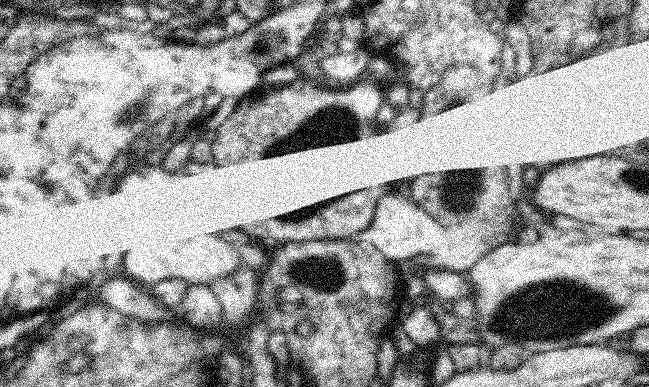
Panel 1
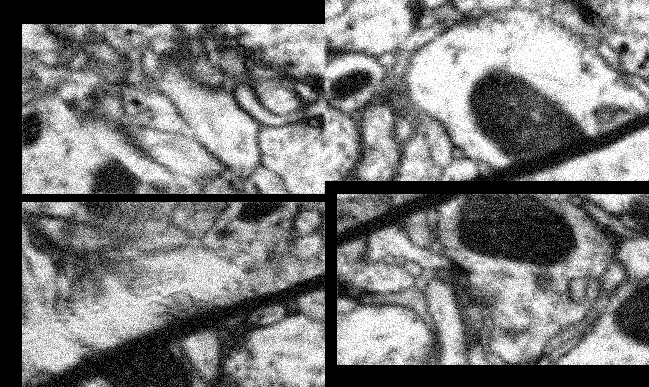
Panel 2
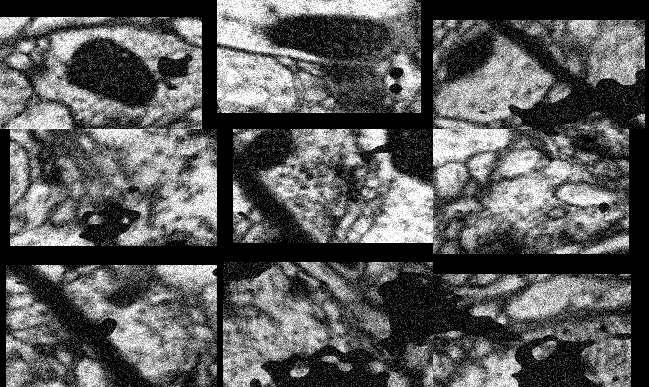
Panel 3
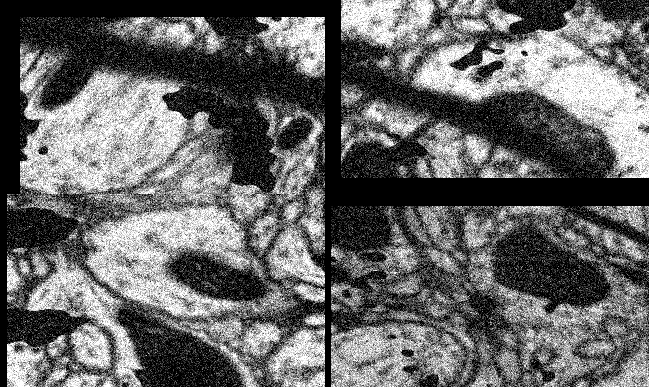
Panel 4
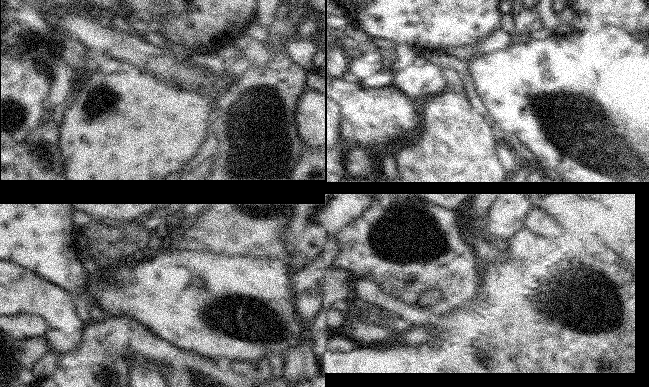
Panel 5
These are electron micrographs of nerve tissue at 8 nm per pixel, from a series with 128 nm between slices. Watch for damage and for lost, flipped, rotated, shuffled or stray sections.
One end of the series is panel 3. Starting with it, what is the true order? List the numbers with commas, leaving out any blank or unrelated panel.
3, 1, 5, 4, 2

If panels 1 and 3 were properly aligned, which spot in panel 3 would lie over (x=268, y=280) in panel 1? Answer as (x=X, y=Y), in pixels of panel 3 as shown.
(x=191, y=279)

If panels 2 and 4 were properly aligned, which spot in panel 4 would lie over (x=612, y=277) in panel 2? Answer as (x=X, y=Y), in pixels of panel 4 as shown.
(x=648, y=314)

